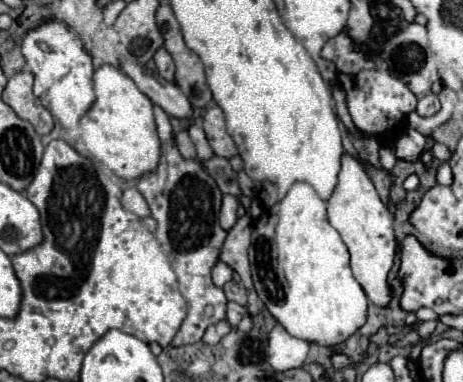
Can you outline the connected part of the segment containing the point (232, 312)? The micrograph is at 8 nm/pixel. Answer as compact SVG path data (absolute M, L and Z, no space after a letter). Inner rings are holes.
M229 302L227 304L227 322L235 328L239 322L241 322L241 318L245 316L247 312L245 312L245 308L241 306L241 304L237 304L237 302Z

